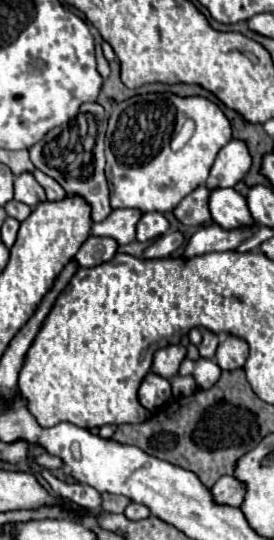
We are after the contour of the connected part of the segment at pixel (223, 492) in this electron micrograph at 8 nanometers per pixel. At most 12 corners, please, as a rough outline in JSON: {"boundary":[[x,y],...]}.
{"boundary":[[222,476],[212,488],[214,500],[240,506],[246,484],[234,476]]}

